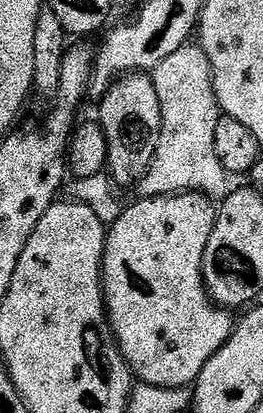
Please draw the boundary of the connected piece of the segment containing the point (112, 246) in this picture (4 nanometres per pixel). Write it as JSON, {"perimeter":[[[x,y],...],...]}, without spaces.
{"perimeter":[[[186,192],[175,194],[167,198],[142,197],[141,202],[134,206],[126,205],[121,214],[108,227],[105,235],[105,255],[101,265],[101,288],[105,292],[105,313],[109,315],[109,325],[113,328],[113,336],[117,339],[117,346],[121,354],[133,370],[133,377],[138,383],[146,386],[158,386],[159,388],[179,388],[180,386],[192,387],[197,378],[203,372],[207,360],[227,344],[227,340],[233,335],[235,318],[232,318],[228,309],[216,305],[209,294],[205,291],[205,281],[201,275],[203,268],[203,252],[207,248],[207,240],[211,240],[213,231],[213,219],[215,217],[215,206],[208,197],[199,192]]]}

